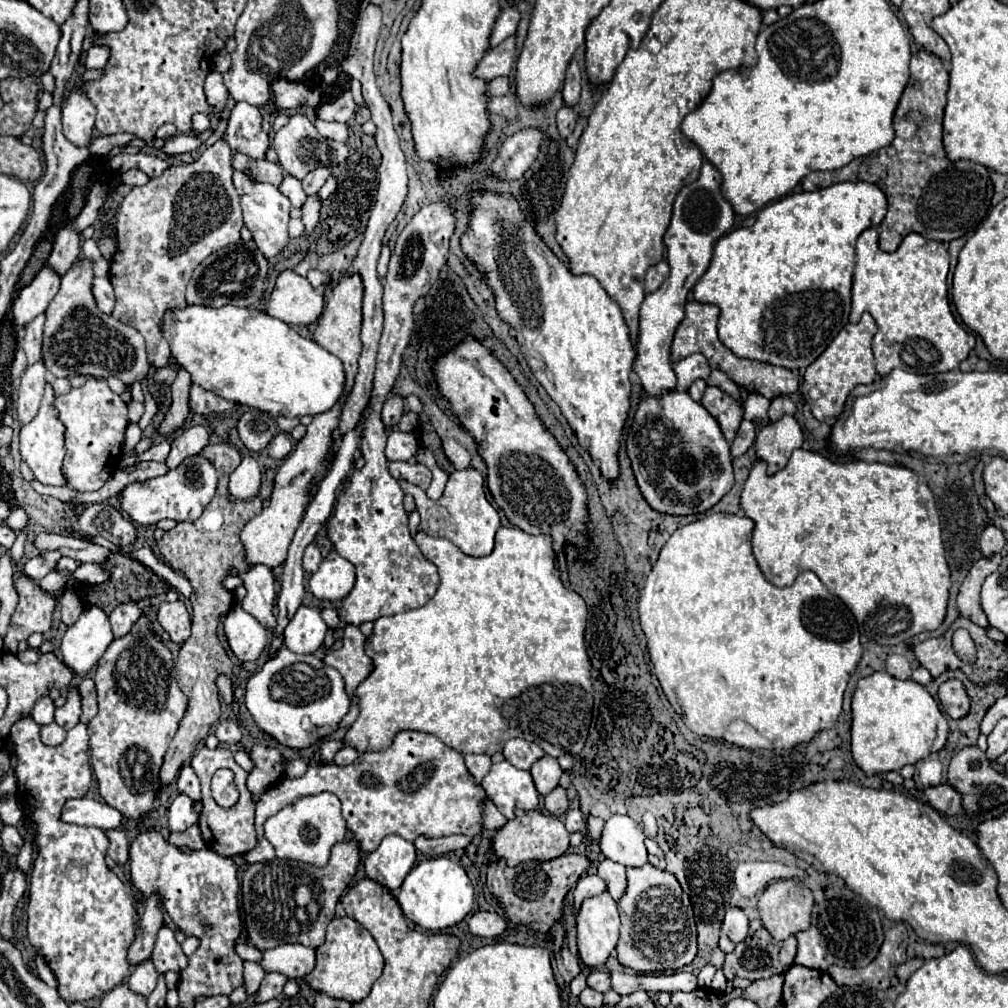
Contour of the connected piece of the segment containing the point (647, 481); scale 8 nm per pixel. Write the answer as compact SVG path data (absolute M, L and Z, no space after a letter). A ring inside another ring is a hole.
M669 391L661 399L643 399L639 403L635 419L627 427L625 443L637 485L655 511L669 515L703 513L711 509L733 487L729 443L725 441L719 423L709 415L709 411L701 403L695 403L687 395L687 391Z

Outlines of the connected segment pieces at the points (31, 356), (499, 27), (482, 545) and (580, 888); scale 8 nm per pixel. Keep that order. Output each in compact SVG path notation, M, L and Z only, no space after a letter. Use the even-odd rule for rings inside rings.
M37 315L29 325L27 325L27 333L25 339L21 343L21 347L27 353L29 363L35 363L41 359L41 343L43 343L43 325L45 325L45 315Z
M509 7L509 9L501 11L499 19L493 25L493 31L491 31L491 37L489 37L489 45L497 47L501 41L505 41L507 37L515 35L517 23L519 23L519 13L515 9Z
M469 467L469 469L451 473L445 493L437 501L431 501L425 495L425 491L413 483L407 483L401 479L399 485L405 493L411 493L415 497L417 511L421 515L421 529L427 535L445 537L453 541L465 555L471 555L471 557L483 557L493 551L493 539L495 539L495 531L501 527L501 517L497 509L487 501L483 491L483 477L477 469Z
M585 875L577 881L577 887L573 891L573 909L577 911L579 905L583 903L585 897L593 897L599 895L607 889L607 883L599 877L599 875Z

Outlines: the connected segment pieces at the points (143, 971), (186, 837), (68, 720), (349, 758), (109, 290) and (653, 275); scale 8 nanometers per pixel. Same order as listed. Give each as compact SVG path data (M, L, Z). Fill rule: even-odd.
M145 961L145 963L141 963L141 965L135 967L135 971L131 973L127 985L129 985L129 989L131 989L133 993L147 997L147 995L155 989L157 977L159 977L159 973L157 973L155 967L151 965L151 961Z
M197 825L189 827L189 831L183 831L181 835L169 835L169 843L173 843L175 847L181 847L181 845L187 845L187 847L193 847L193 849L203 849L205 847L205 841L201 837L201 831Z
M71 687L67 693L67 703L55 709L55 723L69 731L79 723L79 717L81 717L81 695L75 687Z
M343 747L337 755L335 755L335 763L337 765L349 765L349 763L353 763L357 757L359 757L361 753L357 751L357 749L353 749L353 747Z
M95 277L95 281L93 281L93 295L95 295L97 307L99 307L101 313L111 313L113 311L113 307L115 307L115 293L113 293L113 287L111 287L109 279Z
M667 261L651 265L647 271L647 277L645 277L645 293L653 293L669 277L669 273L671 273L671 267Z

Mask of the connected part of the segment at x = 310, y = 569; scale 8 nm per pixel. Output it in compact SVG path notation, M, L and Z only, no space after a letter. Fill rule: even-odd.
M315 543L307 545L305 555L303 555L303 569L311 575L317 571L317 567L321 565L321 551L315 547Z

